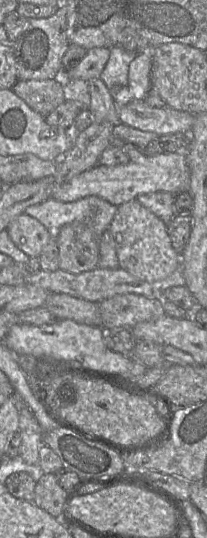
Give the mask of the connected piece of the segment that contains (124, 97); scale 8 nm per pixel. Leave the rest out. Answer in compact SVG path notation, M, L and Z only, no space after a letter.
M117 45L110 48L110 56L100 79L111 91L118 108L134 99L128 87L128 72L130 63L138 54Z

